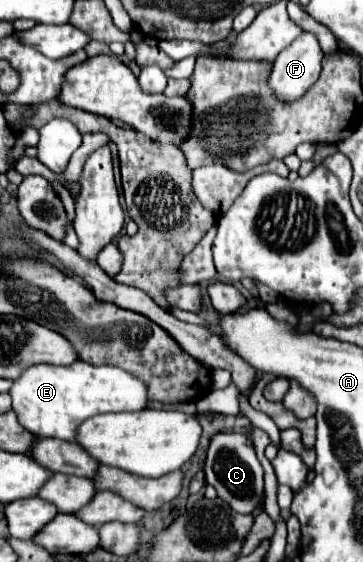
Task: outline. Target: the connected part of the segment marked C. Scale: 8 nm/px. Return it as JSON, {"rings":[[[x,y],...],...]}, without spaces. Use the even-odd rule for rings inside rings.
{"rings":[[[222,431],[214,433],[210,439],[204,473],[206,483],[212,485],[218,491],[218,497],[234,511],[242,515],[260,513],[260,505],[264,501],[264,471],[250,439],[246,439],[244,435],[232,435]]]}

